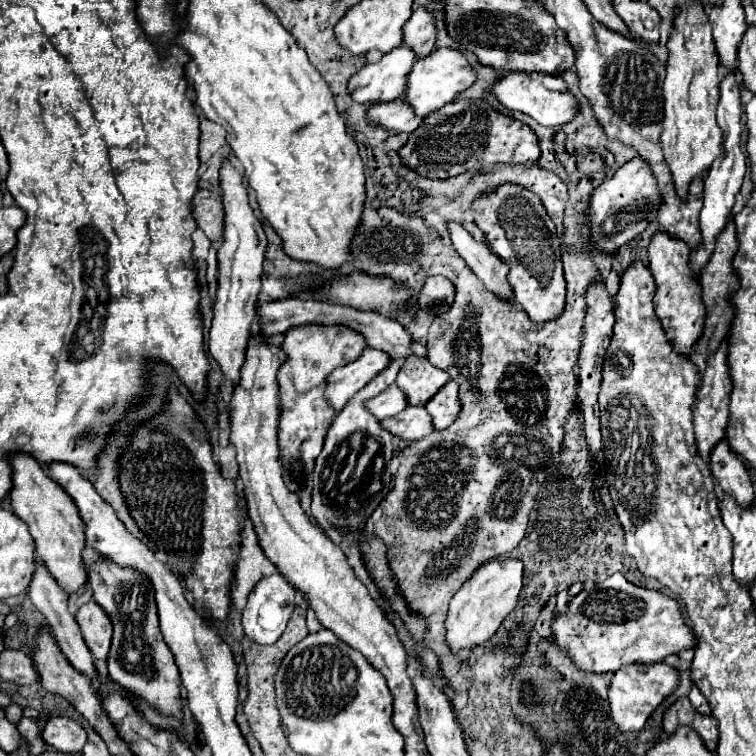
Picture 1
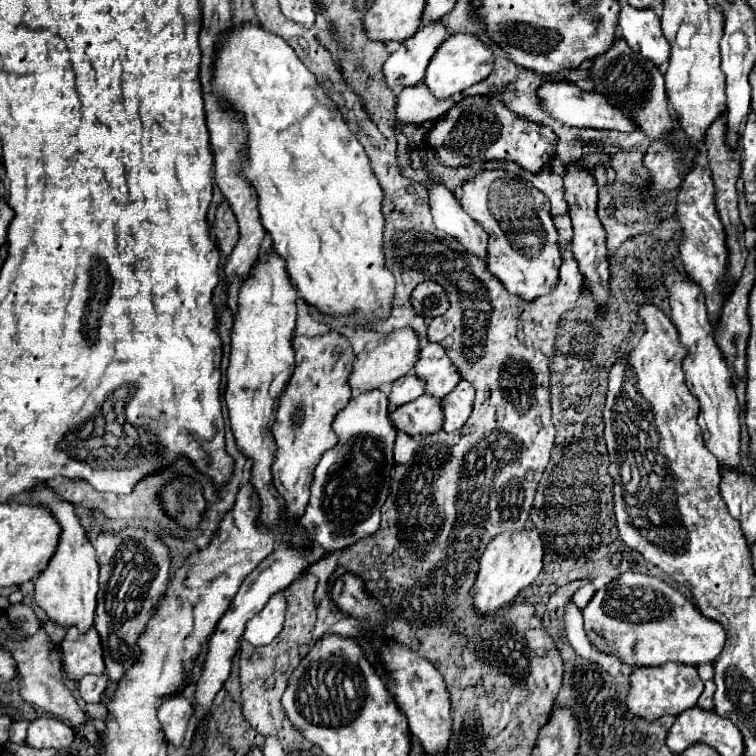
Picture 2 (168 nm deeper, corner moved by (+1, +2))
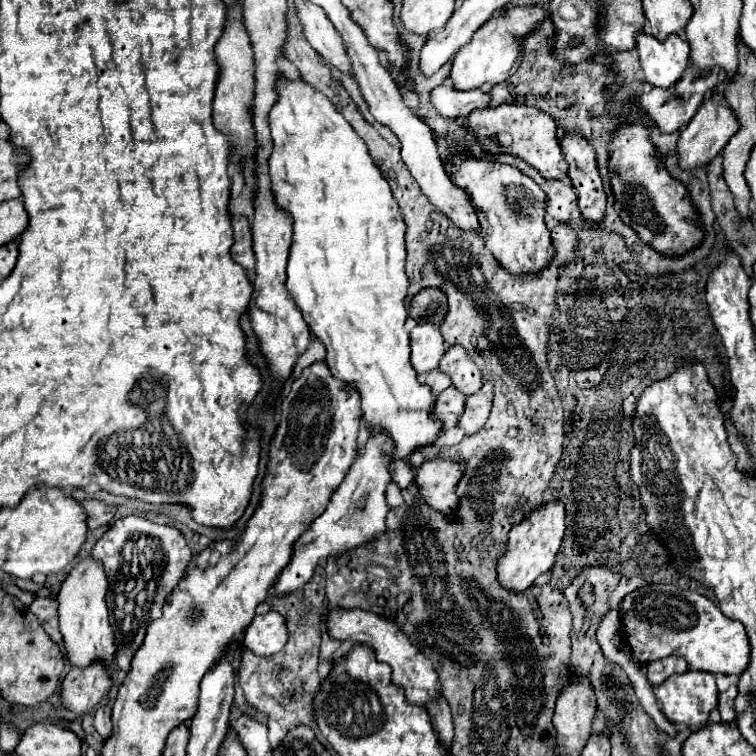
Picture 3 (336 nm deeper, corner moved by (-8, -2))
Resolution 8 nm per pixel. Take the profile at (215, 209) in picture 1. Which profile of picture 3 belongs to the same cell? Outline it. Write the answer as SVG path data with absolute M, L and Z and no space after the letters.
M234 215L232 217L232 227L234 227L234 245L232 245L232 259L242 265L244 269L254 269L256 259L252 251L252 231L250 223L244 215Z

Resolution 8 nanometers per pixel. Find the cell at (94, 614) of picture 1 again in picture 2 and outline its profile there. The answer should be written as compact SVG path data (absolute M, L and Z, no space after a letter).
M71 625L61 643L65 671L71 679L79 679L81 675L105 673L103 665L103 649L97 631L91 627L87 633L81 633L75 625Z

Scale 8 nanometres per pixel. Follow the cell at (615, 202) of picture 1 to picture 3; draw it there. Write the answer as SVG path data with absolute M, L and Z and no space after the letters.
M712 91L712 95L702 101L696 117L692 117L688 127L680 133L680 141L678 141L680 167L682 169L694 169L698 165L710 163L720 153L720 149L730 141L730 137L738 131L738 127L740 125L738 125L736 113L724 103L724 99L718 91Z

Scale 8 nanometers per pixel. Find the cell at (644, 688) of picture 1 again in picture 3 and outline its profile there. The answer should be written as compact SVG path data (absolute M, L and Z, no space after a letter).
M688 671L688 673L682 673L680 677L668 677L668 681L658 685L654 693L662 705L662 713L672 723L688 725L694 731L702 729L708 723L710 713L718 707L718 689L714 683L714 675L704 671Z

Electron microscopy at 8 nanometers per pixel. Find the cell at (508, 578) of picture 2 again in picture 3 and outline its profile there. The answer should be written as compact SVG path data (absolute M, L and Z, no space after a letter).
M550 501L550 503L542 503L540 507L532 509L532 513L516 523L510 529L510 541L508 541L508 549L506 555L500 557L498 561L498 575L500 575L500 583L512 591L524 591L528 589L542 573L550 571L556 559L556 553L560 549L564 531L566 531L566 511L564 511L564 503L562 501Z

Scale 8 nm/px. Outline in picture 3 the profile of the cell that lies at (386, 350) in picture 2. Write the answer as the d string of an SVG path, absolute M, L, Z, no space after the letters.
M416 325L412 331L412 367L416 373L436 369L442 355L446 353L446 343L436 325Z

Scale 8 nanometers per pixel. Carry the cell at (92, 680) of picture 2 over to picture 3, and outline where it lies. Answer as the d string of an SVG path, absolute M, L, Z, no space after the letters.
M98 707L94 713L94 727L100 733L102 741L112 735L112 721L110 721L110 707Z

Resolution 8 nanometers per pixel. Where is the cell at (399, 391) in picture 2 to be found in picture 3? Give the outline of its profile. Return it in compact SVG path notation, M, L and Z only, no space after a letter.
M434 369L434 371L428 371L428 373L420 373L418 375L418 381L430 385L432 391L434 391L434 395L440 395L446 387L452 385L450 383L450 377L444 371L440 371L440 369Z

